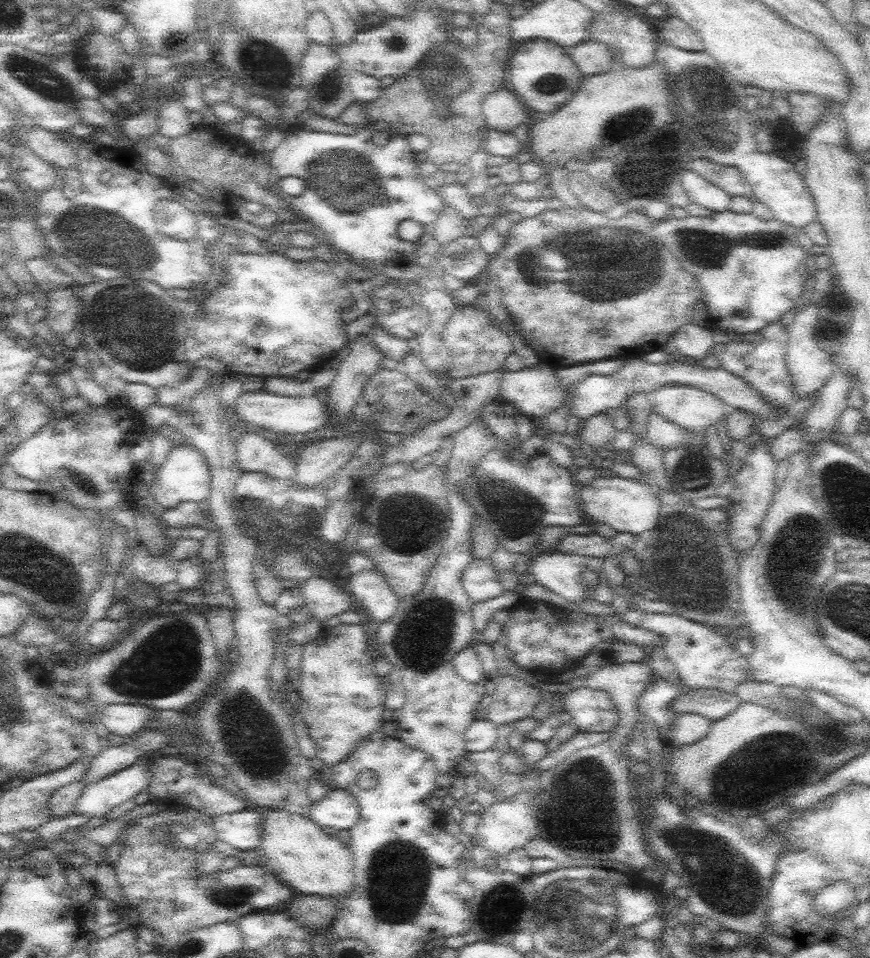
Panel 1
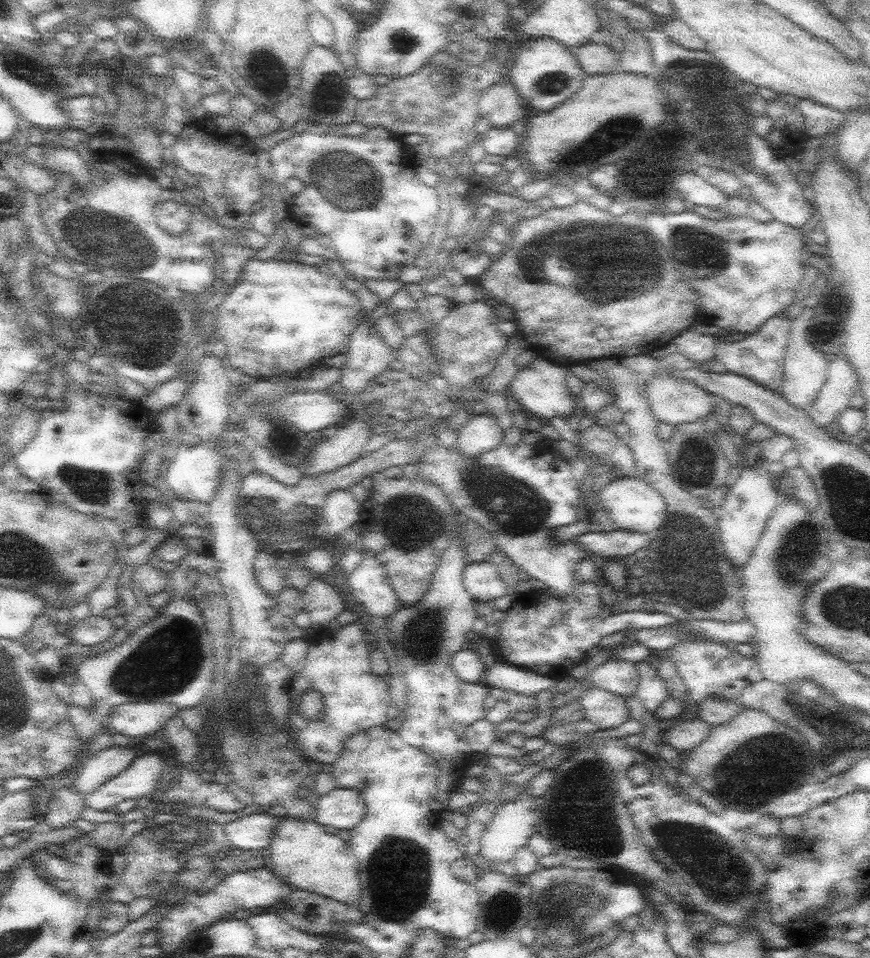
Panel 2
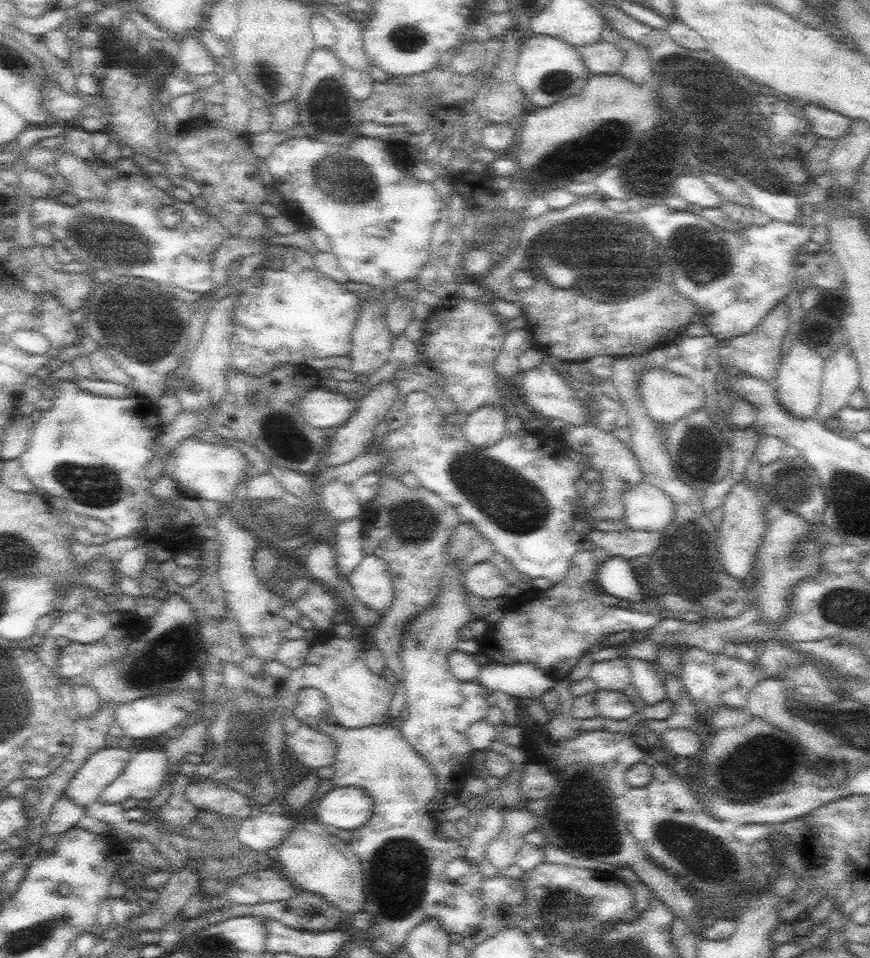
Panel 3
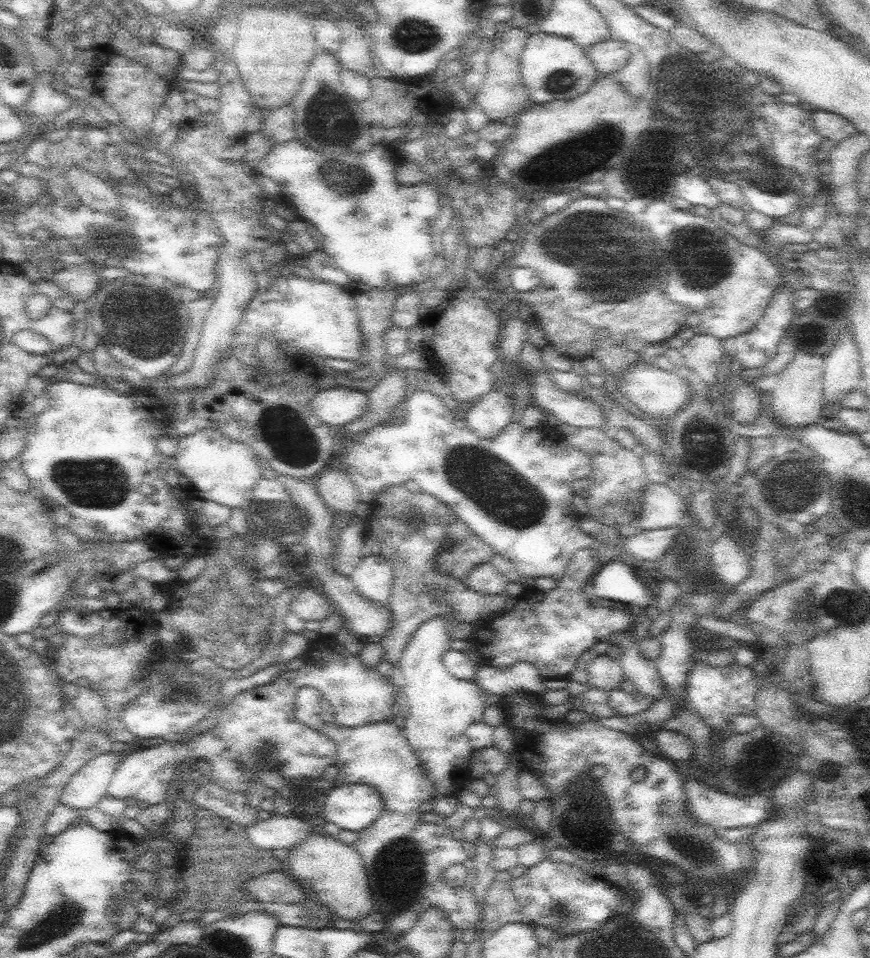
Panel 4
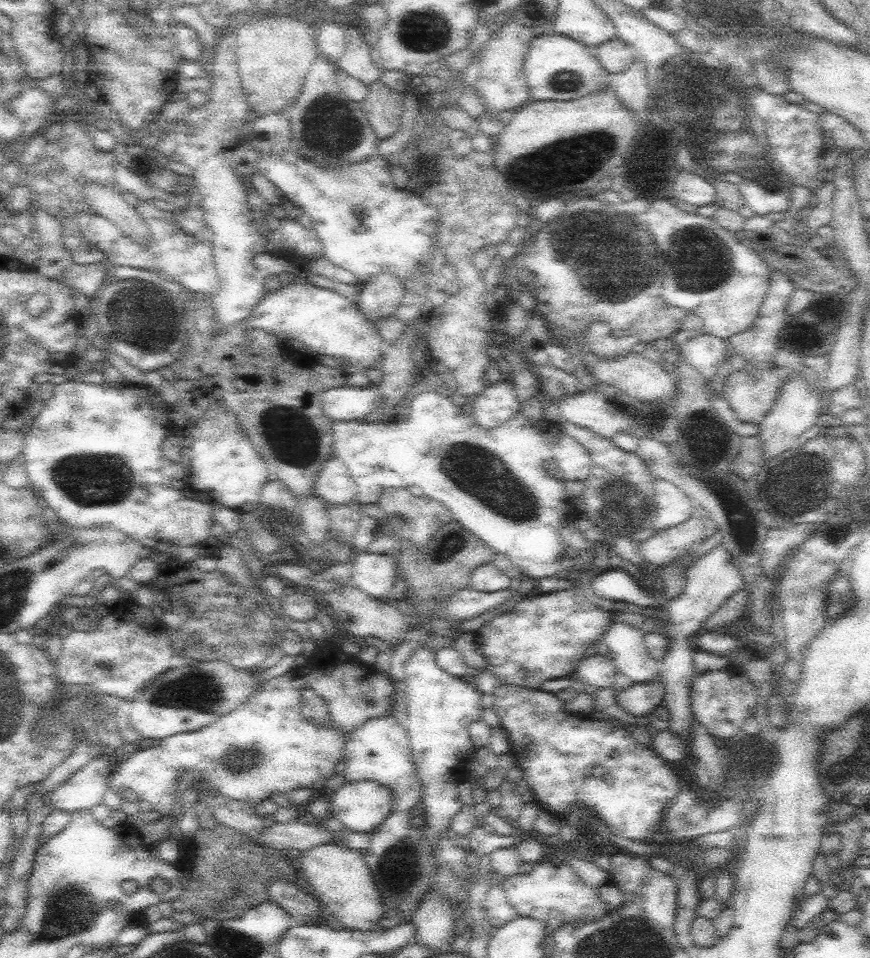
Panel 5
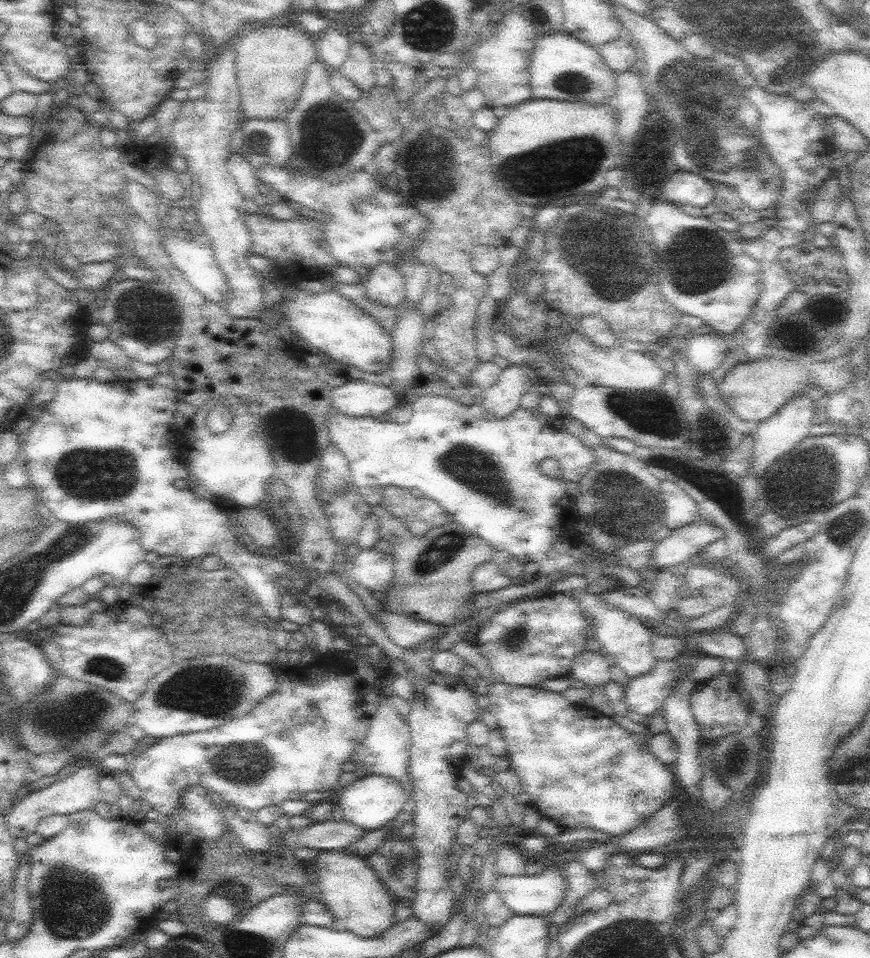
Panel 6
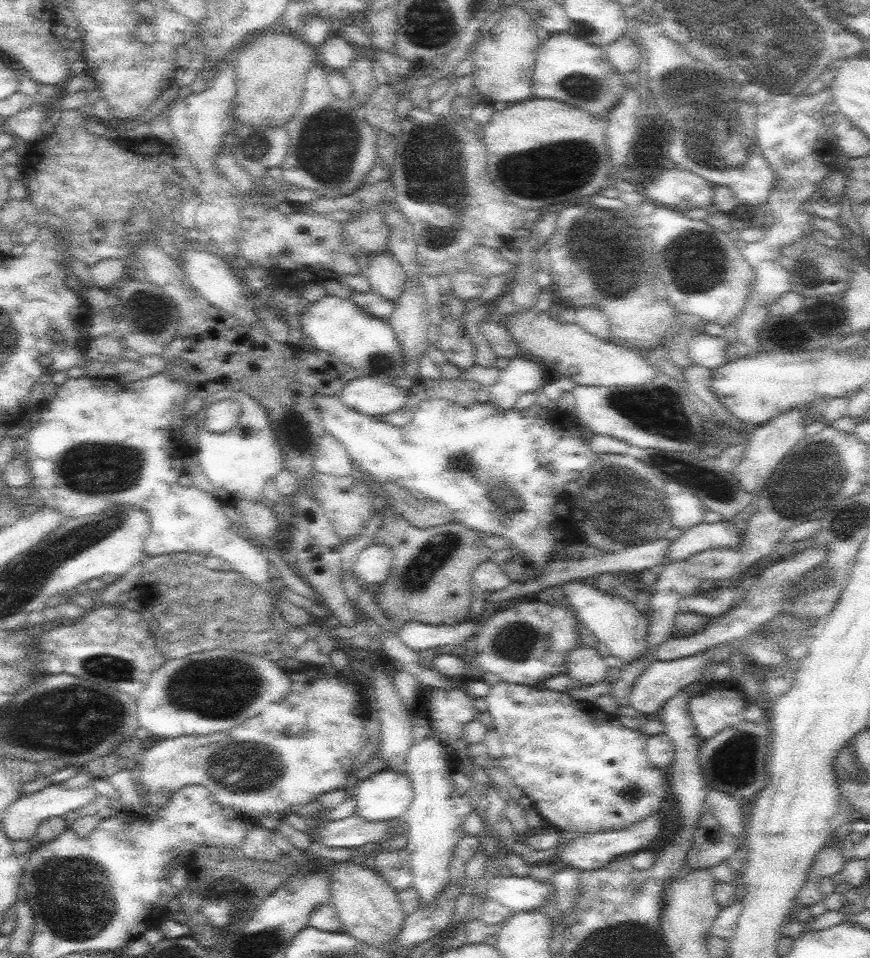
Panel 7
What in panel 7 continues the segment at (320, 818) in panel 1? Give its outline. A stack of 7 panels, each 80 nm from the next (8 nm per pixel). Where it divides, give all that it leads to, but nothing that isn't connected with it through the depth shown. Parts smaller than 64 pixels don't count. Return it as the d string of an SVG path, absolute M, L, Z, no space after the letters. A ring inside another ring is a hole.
M382 769L349 788L349 798L356 802L354 816L368 822L401 819L413 800L412 782L405 773Z

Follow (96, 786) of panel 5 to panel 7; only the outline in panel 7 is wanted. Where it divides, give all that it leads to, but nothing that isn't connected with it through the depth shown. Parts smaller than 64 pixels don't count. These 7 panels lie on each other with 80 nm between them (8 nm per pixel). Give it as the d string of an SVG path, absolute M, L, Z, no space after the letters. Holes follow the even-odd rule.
M84 766L74 778L70 778L66 782L52 784L34 794L22 795L2 816L4 833L12 841L27 840L34 842L37 828L44 820L50 819L52 816L65 817L66 814L74 812L74 810L86 808L88 804L96 802L96 798L100 795L95 788L95 779L87 766Z

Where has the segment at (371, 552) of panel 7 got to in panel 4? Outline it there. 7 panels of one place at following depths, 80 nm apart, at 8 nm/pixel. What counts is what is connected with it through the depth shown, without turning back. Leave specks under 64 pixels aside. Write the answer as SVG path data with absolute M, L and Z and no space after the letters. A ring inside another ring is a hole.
M383 556L364 557L350 578L354 586L369 600L381 603L391 597L394 571Z

